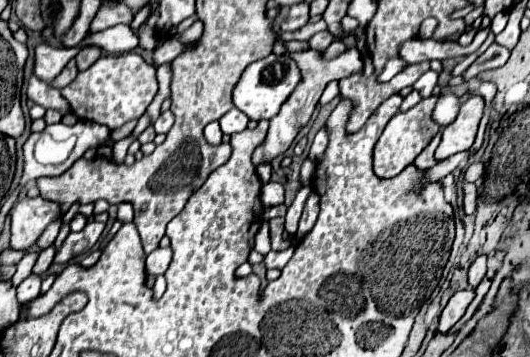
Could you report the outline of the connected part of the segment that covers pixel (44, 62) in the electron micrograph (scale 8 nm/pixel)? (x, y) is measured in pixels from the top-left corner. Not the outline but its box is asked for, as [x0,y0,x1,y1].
[33,44,79,82]

